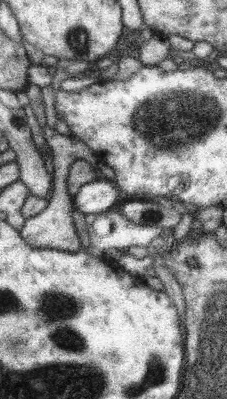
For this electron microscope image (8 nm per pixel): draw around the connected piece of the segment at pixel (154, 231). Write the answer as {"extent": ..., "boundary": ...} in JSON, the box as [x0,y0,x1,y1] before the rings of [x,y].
{"extent":[86,213,167,253],"boundary":[[[123,213],[86,214],[90,245],[106,253],[110,249],[126,252],[132,246],[150,247],[157,237],[166,236],[167,230],[132,222]]]}

